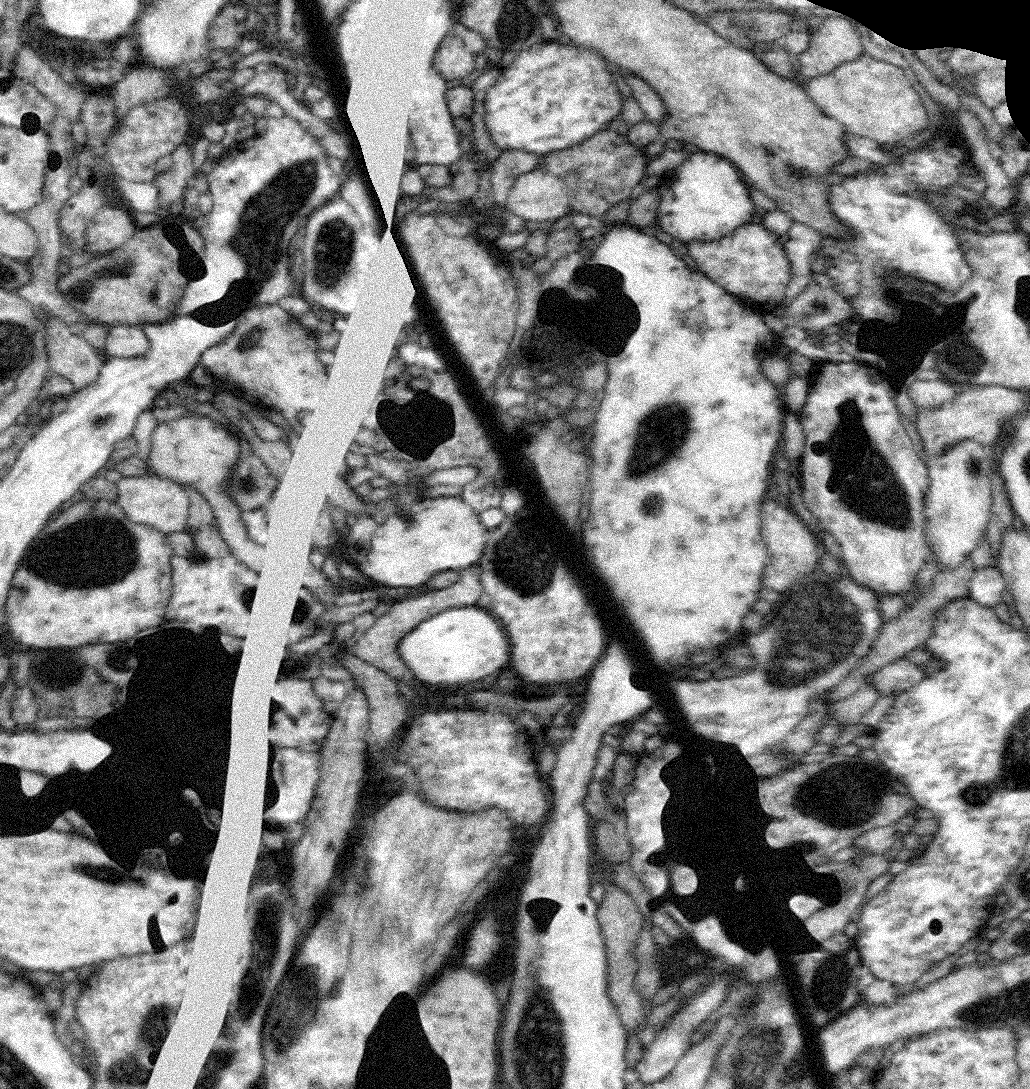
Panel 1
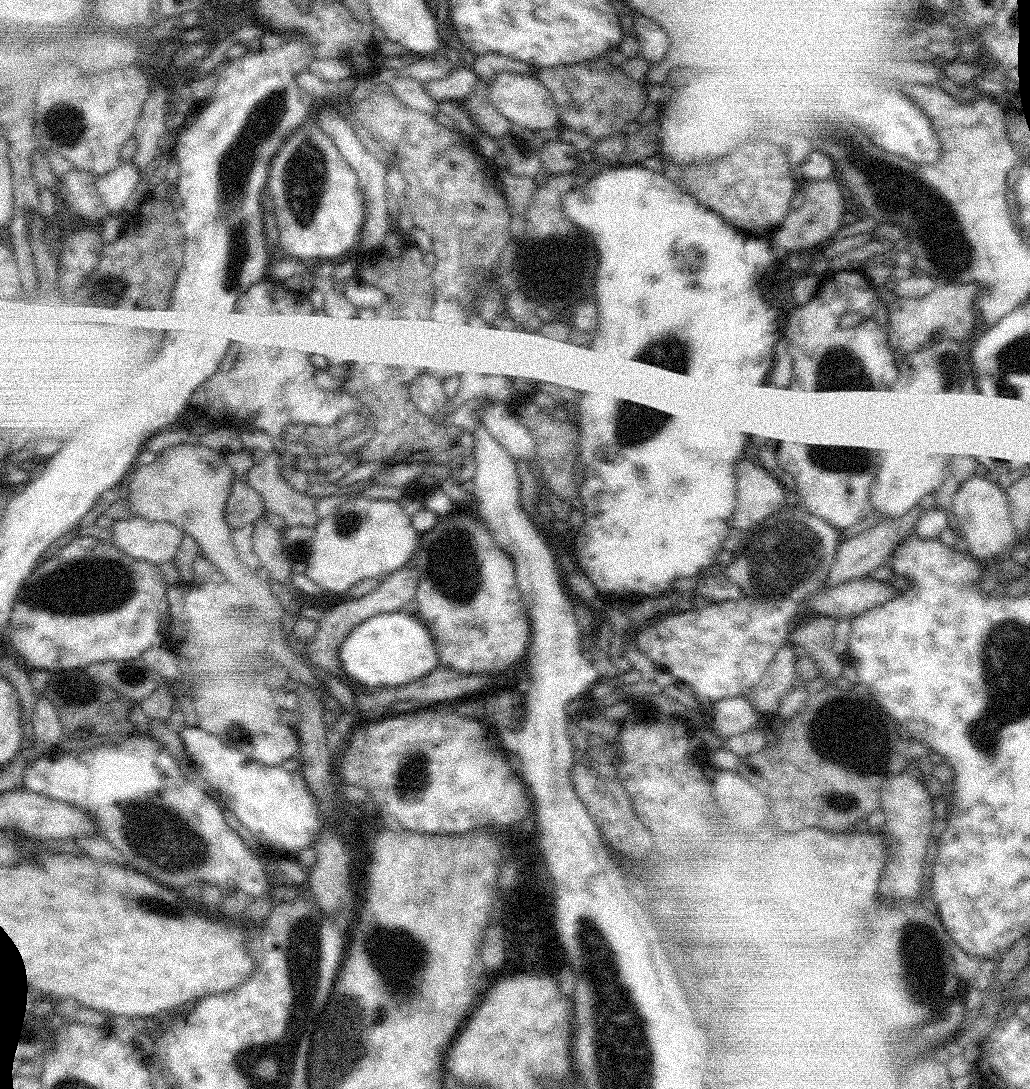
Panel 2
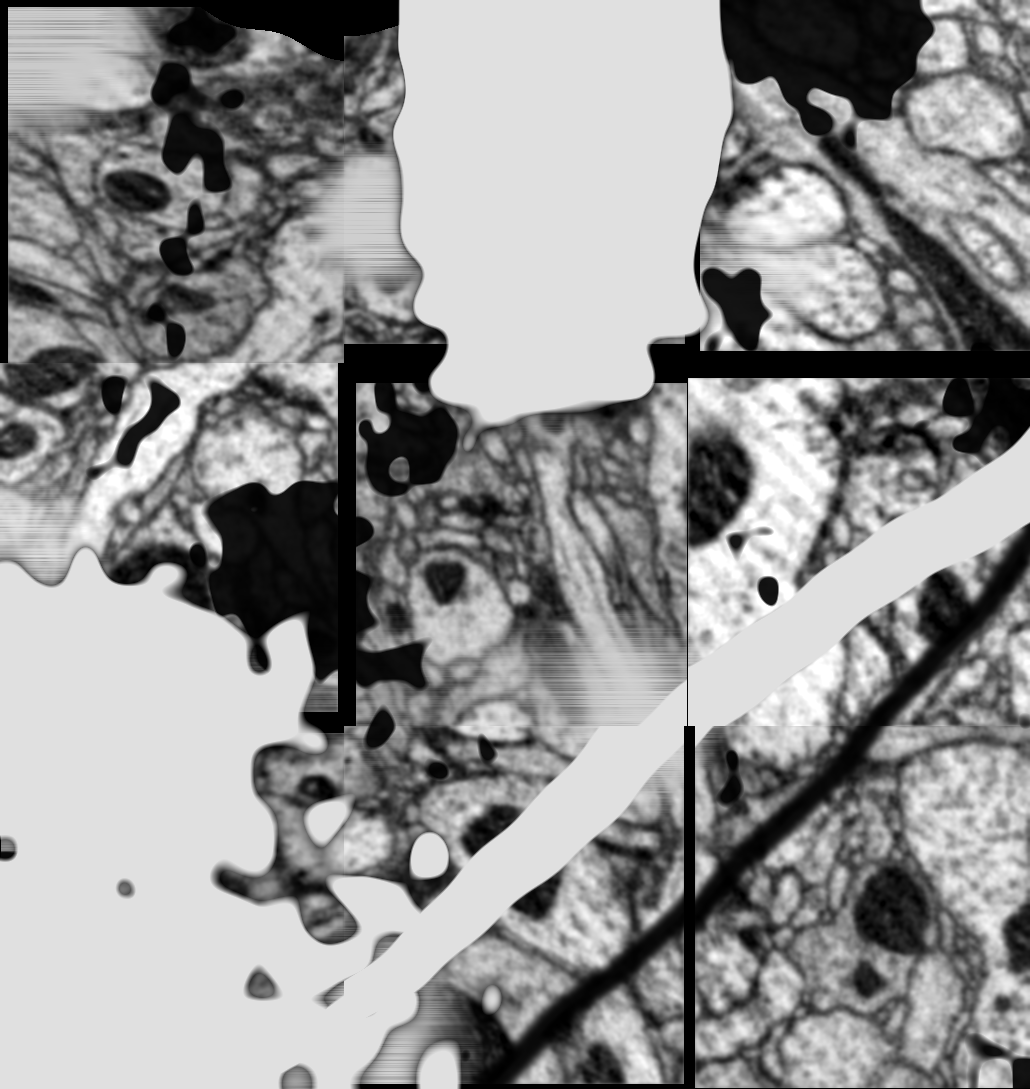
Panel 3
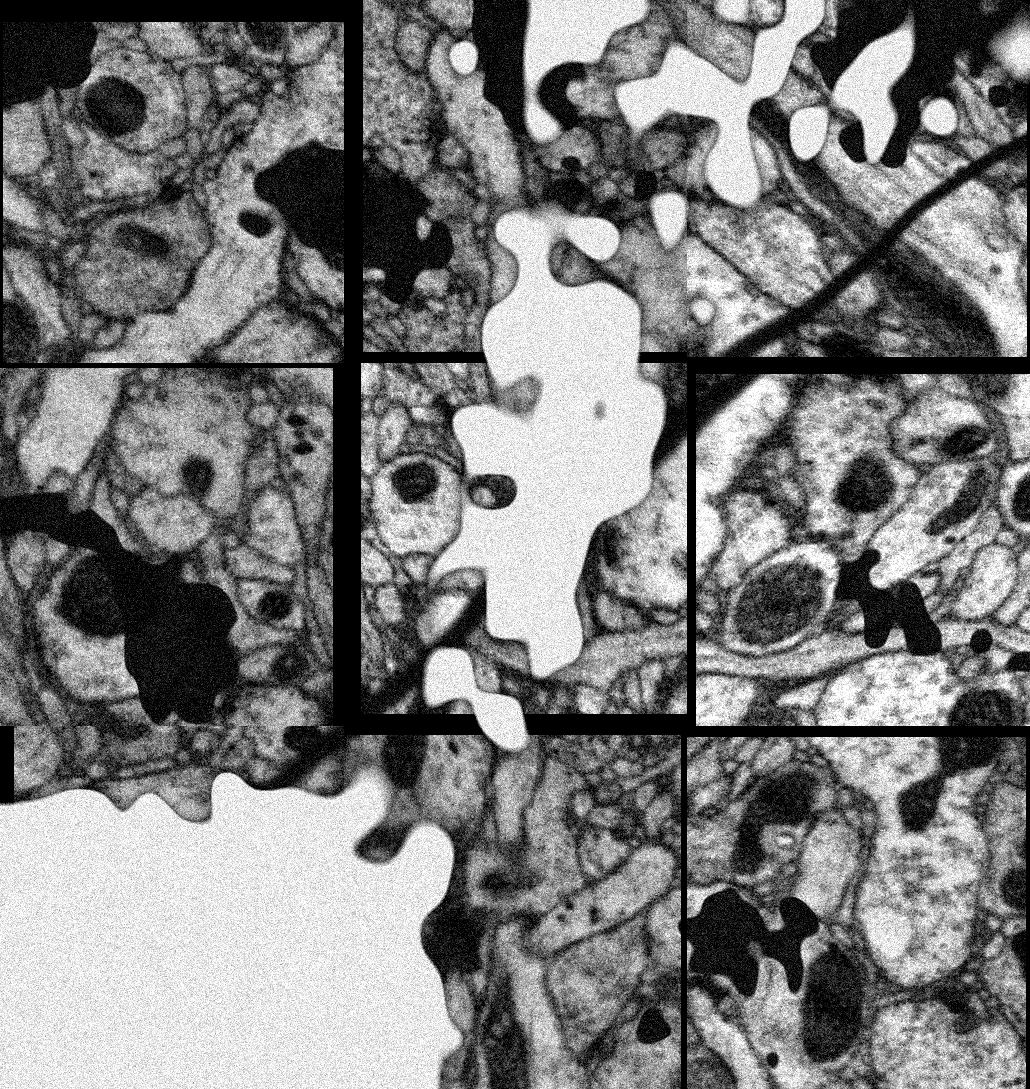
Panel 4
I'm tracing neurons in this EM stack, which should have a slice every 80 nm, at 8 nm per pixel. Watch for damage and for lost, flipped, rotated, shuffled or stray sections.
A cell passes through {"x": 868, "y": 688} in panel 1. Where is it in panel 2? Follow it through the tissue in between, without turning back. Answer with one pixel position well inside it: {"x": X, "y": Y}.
{"x": 813, "y": 637}

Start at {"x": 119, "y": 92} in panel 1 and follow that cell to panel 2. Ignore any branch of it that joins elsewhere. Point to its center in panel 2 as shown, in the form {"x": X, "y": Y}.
{"x": 101, "y": 52}

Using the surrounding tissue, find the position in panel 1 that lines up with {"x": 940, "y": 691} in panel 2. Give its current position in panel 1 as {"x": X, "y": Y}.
{"x": 956, "y": 759}

